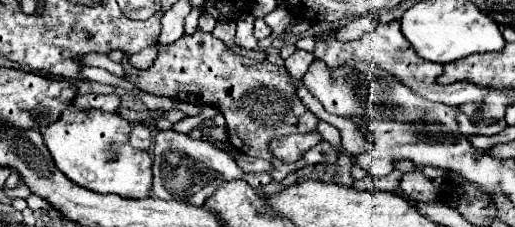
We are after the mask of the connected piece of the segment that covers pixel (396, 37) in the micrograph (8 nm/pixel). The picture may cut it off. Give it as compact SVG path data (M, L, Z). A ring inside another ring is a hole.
M390 22L388 26L376 26L374 30L366 32L362 38L358 40L352 40L352 42L340 42L332 36L332 30L326 30L326 32L320 32L318 36L314 36L316 40L316 46L314 46L314 58L316 60L322 60L326 62L326 66L330 70L338 68L338 66L344 66L344 64L350 64L350 62L370 62L374 64L376 68L382 68L386 70L388 74L392 74L400 84L408 86L414 94L430 100L430 102L440 102L440 104L446 104L446 106L460 106L460 104L466 104L466 102L480 102L480 98L484 98L484 94L488 94L488 90L480 90L480 86L468 86L466 82L456 82L452 86L440 86L434 76L426 76L418 70L422 70L422 58L412 50L410 42L404 38L402 30L400 30L400 22Z

